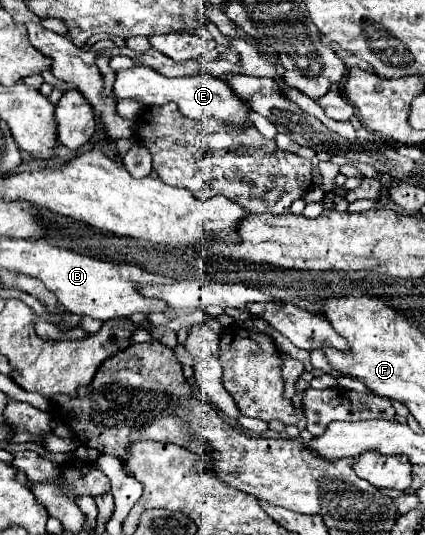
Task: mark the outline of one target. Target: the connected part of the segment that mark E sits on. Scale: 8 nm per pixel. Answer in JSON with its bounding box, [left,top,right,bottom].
[113,66,251,126]

